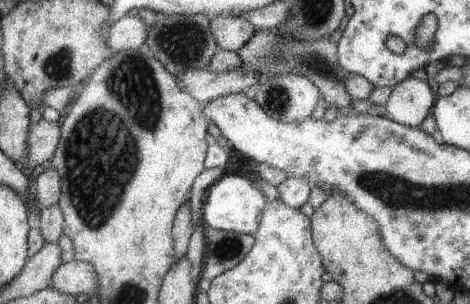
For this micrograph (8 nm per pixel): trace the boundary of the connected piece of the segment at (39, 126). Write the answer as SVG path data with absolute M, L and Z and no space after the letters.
M38 121L29 128L29 155L26 156L24 170L27 172L34 166L50 160L60 136L60 121Z

